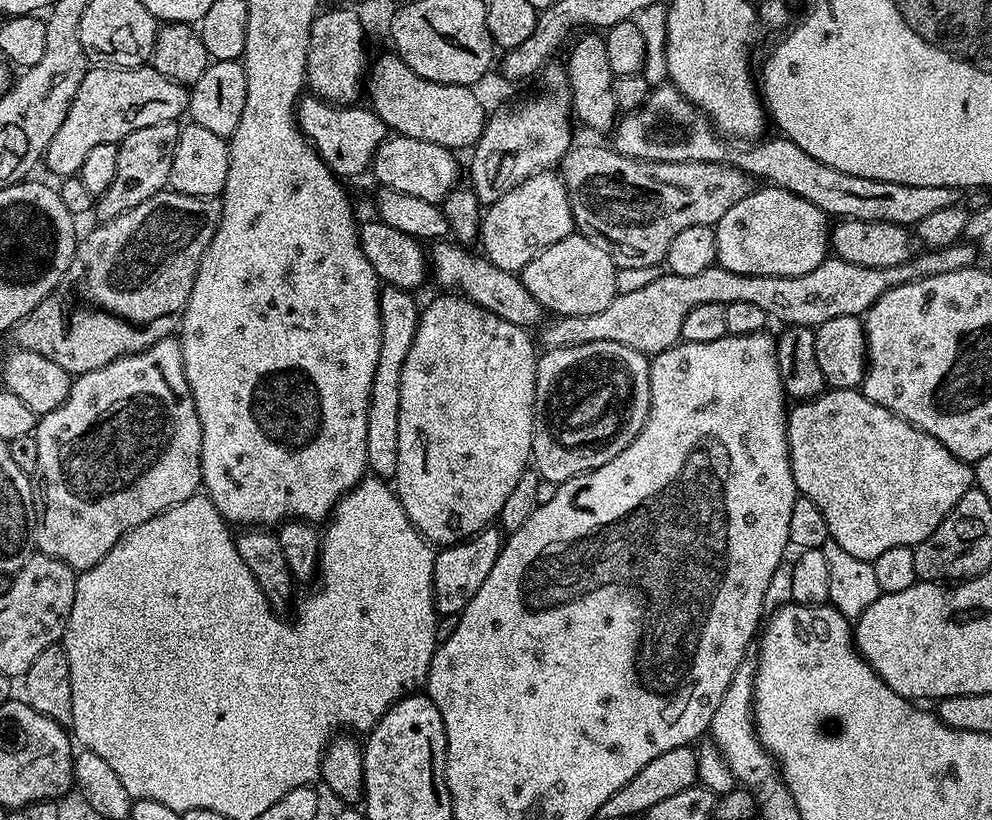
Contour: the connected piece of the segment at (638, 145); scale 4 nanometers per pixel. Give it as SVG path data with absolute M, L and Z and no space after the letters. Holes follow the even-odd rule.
M665 82L660 87L653 87L646 102L632 112L625 112L617 119L611 147L623 156L635 160L649 160L652 164L662 162L706 162L714 164L729 159L728 148L718 135L712 123L704 113ZM616 136L616 137L615 137ZM724 143L724 144L723 144Z

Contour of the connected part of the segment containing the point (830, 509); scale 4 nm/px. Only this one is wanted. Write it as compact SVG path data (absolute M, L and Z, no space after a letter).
M832 388L813 400L793 403L788 413L788 453L797 493L822 510L832 541L846 554L863 560L876 560L890 546L912 548L930 538L942 518L958 506L958 498L974 486L974 468L969 461L959 460L938 438L898 418L878 402L870 402L863 391L854 388Z

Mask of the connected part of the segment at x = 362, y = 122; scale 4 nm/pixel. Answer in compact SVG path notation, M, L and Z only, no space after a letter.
M311 94L301 95L296 105L296 124L300 132L315 146L329 170L341 178L367 173L371 169L374 154L390 135L390 129L371 107L360 107L329 104L327 100Z

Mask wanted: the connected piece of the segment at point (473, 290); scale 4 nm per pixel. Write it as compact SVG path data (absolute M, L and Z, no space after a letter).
M436 242L431 245L430 276L431 279L436 279L436 284L440 287L437 289L443 290L448 294L456 293L465 296L470 302L474 302L478 306L498 314L498 318L506 318L506 322L514 322L514 326L529 330L535 329L545 319L546 310L532 297L530 290L526 290L526 286L520 281L519 275L494 266L488 261L488 257L483 254L475 256L474 253L468 251L472 250L458 242Z

